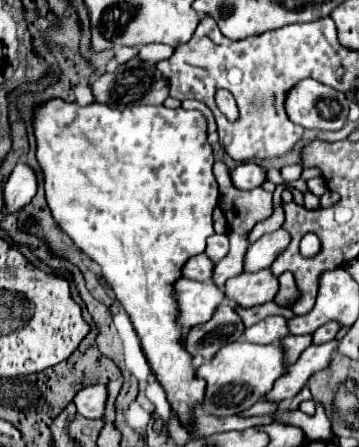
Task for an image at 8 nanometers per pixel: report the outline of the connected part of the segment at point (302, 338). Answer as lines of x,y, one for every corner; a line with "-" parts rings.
288,335
280,343
286,347
286,359
290,359
290,363
296,363
300,353
312,345
312,335

